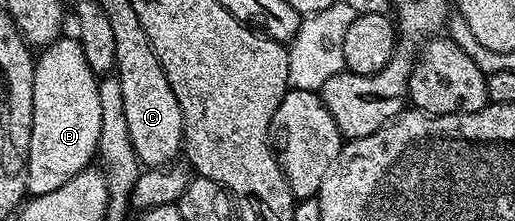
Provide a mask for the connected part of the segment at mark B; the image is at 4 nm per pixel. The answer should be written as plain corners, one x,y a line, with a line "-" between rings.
61,37
48,44
35,56
34,109
32,110
32,132
28,146
28,189
27,194
45,195
54,193
66,181
73,179
89,166
98,155
100,130
102,129
102,101
98,76
90,69
82,53
79,38

